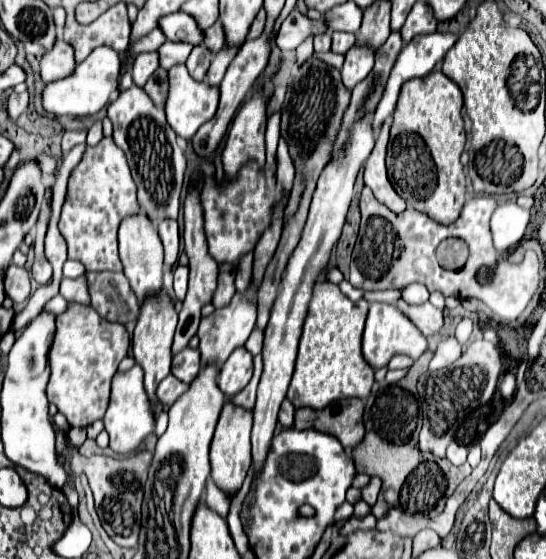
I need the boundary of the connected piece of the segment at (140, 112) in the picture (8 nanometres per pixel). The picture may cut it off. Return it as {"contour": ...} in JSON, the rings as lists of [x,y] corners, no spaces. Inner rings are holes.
{"contour":[[[132,85],[108,105],[108,119],[114,125],[114,143],[128,157],[132,179],[138,185],[140,207],[154,223],[162,219],[176,219],[180,209],[186,157],[176,143],[176,133],[172,131],[172,127],[168,127],[164,109],[158,109],[142,87]]]}

